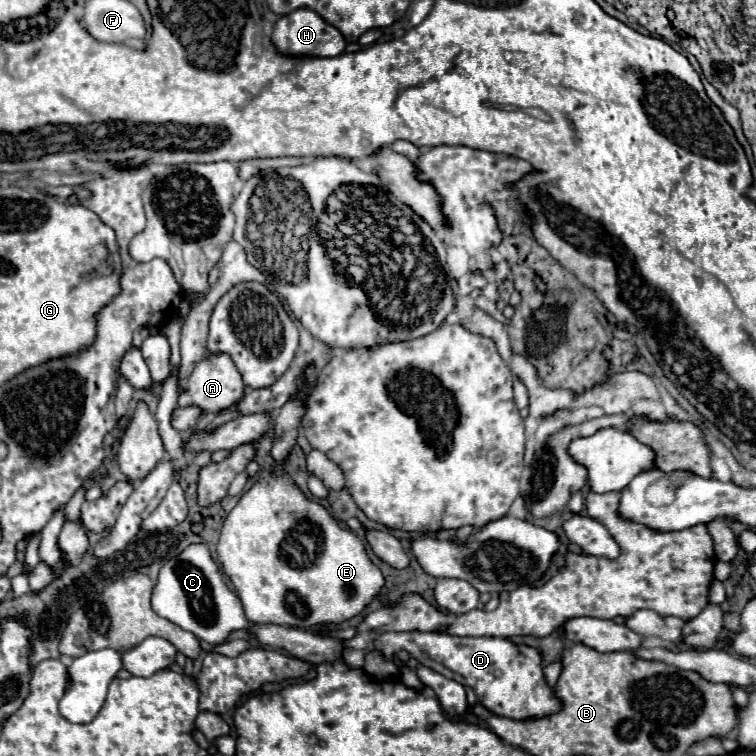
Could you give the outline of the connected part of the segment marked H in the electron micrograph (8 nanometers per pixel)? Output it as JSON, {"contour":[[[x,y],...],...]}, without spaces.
{"contour":[[[298,8],[286,16],[282,16],[274,24],[272,42],[280,52],[294,54],[294,56],[340,56],[346,48],[346,40],[338,28],[328,24],[320,14],[310,8]]]}

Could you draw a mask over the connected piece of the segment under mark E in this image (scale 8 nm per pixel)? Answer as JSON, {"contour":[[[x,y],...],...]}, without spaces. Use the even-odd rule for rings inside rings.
{"contour":[[[282,470],[276,476],[258,480],[242,494],[222,526],[218,560],[244,606],[246,618],[254,624],[282,624],[302,630],[340,624],[358,616],[384,588],[384,576],[370,562],[360,538],[342,528],[324,506],[308,500]]]}

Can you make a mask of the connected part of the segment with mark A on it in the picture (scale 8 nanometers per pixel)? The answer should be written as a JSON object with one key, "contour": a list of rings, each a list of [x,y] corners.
{"contour":[[[212,354],[212,356],[206,356],[204,360],[200,360],[200,364],[196,364],[196,368],[188,380],[188,386],[180,392],[178,406],[182,406],[182,408],[198,406],[204,414],[220,414],[222,410],[240,402],[244,398],[244,390],[246,390],[246,386],[242,382],[240,372],[234,366],[234,362],[226,354]]]}

